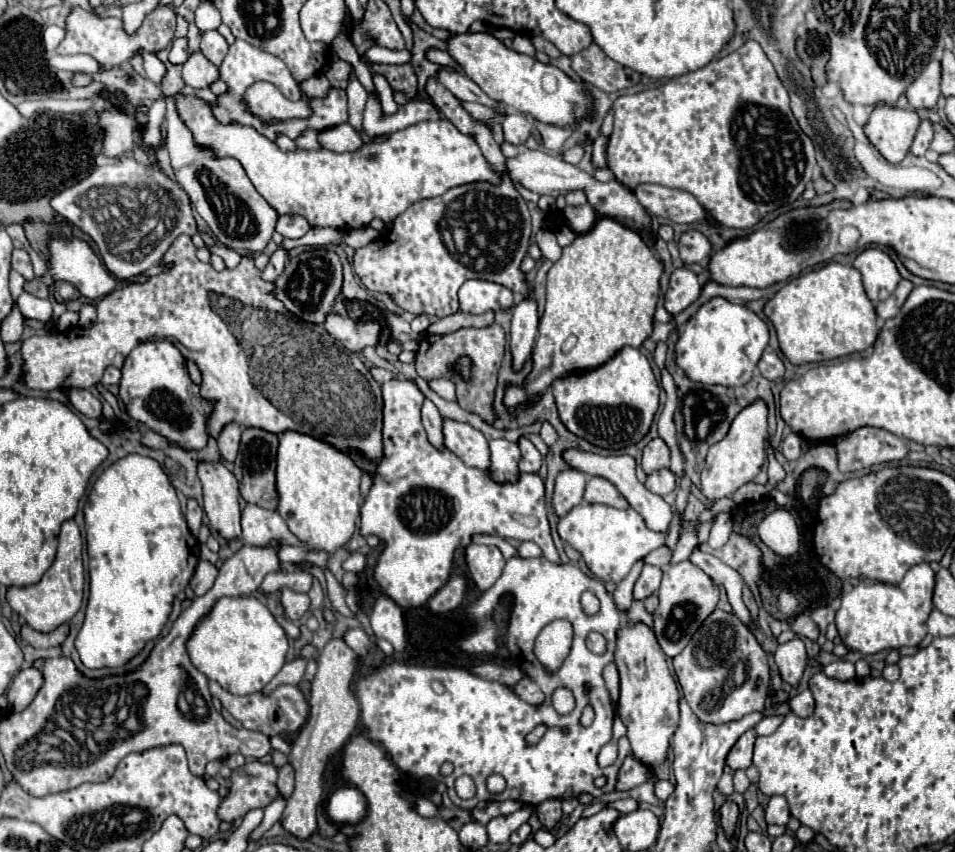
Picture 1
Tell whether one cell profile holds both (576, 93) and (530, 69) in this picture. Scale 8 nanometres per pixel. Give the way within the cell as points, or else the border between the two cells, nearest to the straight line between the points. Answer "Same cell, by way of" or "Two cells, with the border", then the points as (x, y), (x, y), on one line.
Same cell, by way of (570, 95), (546, 103)

